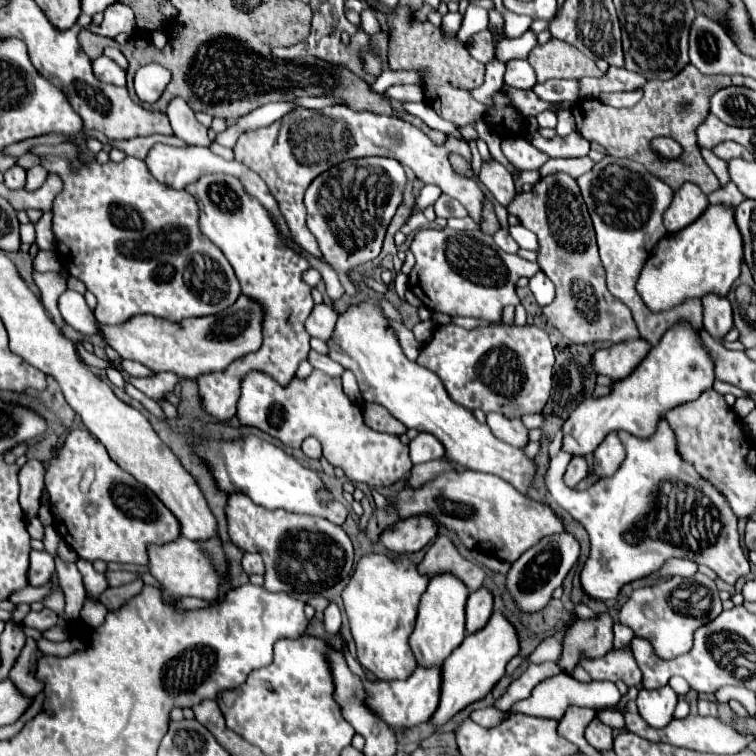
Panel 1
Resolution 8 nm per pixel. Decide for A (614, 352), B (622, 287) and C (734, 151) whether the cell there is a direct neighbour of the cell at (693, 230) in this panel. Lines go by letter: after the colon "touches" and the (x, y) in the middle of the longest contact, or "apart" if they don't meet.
A: apart
B: touches (641, 297)
C: apart

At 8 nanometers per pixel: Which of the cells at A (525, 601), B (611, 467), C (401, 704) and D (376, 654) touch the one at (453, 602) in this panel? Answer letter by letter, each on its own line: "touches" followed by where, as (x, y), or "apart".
A: apart
B: apart
C: touches (428, 668)
D: touches (415, 623)

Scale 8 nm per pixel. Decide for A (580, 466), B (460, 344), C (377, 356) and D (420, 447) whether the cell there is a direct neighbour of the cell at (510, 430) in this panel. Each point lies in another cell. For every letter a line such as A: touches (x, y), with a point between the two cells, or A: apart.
A: apart
B: touches (503, 415)
C: touches (501, 439)
D: apart

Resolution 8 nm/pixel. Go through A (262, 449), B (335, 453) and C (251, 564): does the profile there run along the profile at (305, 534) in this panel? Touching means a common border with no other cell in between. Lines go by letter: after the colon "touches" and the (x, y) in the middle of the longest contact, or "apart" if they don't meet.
A: touches (284, 509)
B: apart
C: touches (261, 558)

